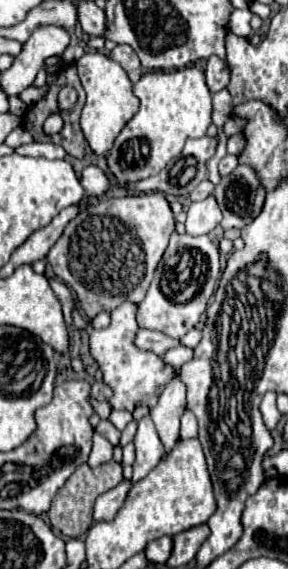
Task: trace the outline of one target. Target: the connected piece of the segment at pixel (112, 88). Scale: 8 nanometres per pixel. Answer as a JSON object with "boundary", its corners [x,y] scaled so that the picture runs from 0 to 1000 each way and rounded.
{"boundary":[[[337,88],[295,91],[288,102],[267,105],[267,123],[274,123],[281,148],[302,162],[302,179],[281,197],[281,225],[288,225],[288,236],[316,257],[316,264],[344,274],[365,274],[385,264],[392,246],[406,243],[420,225],[483,193],[483,176],[455,158],[462,148],[455,148],[448,134],[434,130],[427,116],[413,109],[385,105],[358,91],[337,91]]]}

